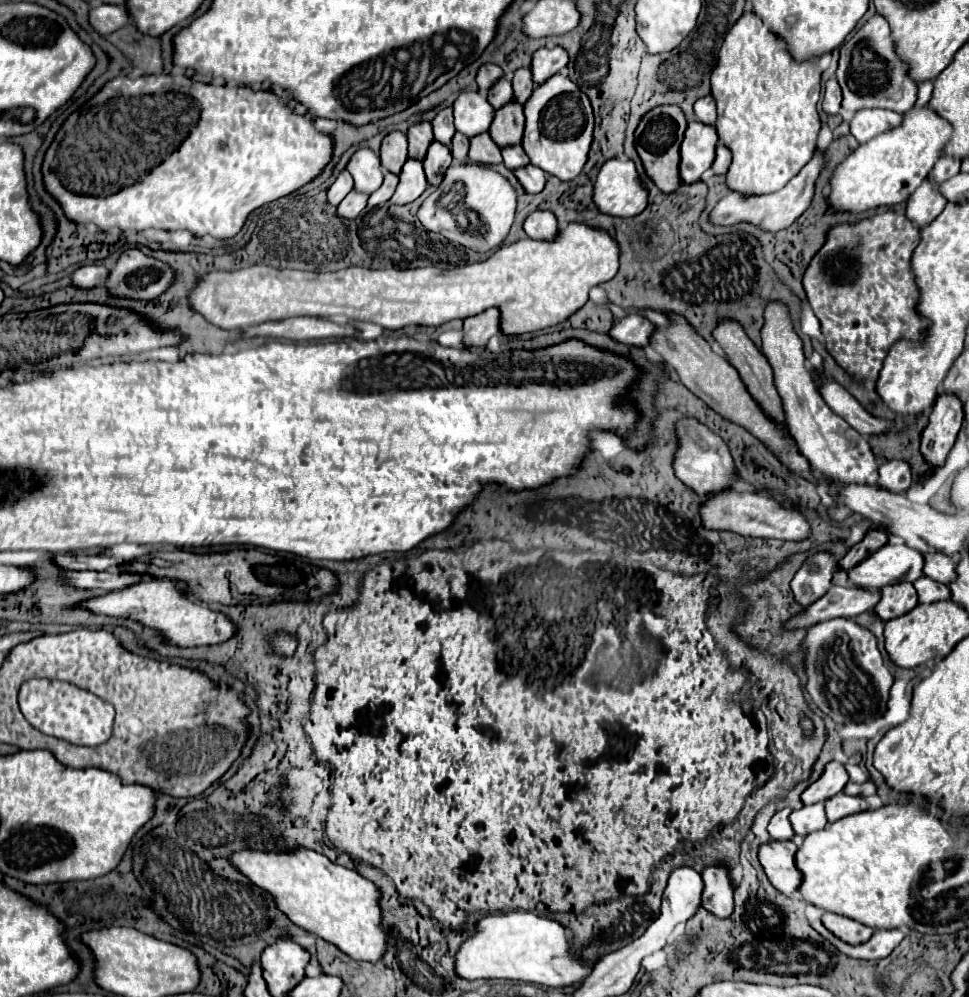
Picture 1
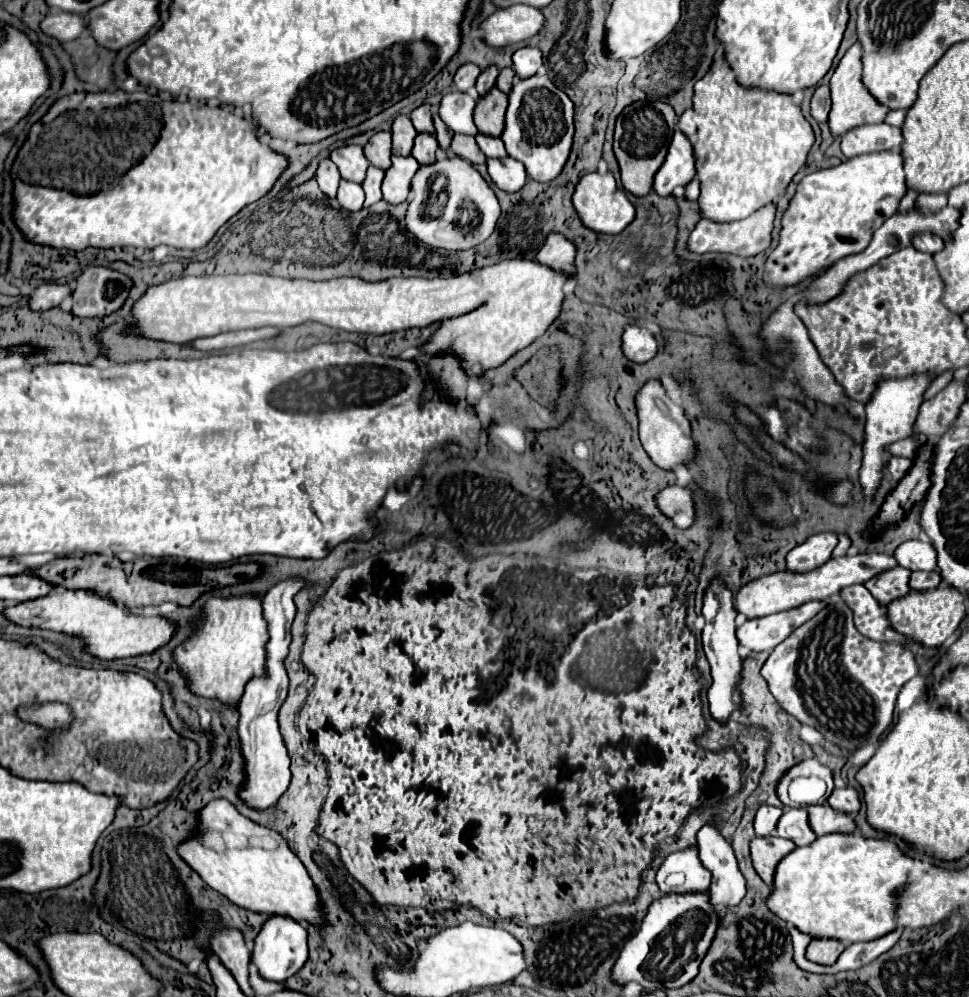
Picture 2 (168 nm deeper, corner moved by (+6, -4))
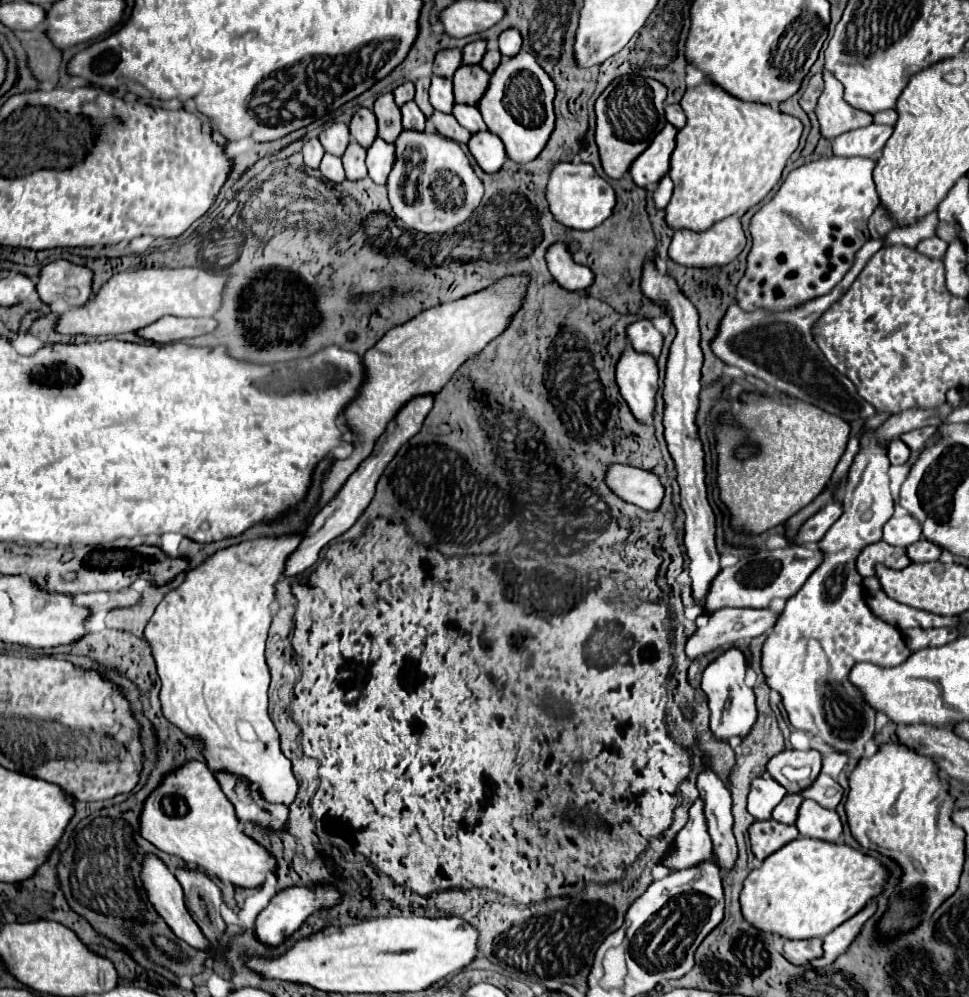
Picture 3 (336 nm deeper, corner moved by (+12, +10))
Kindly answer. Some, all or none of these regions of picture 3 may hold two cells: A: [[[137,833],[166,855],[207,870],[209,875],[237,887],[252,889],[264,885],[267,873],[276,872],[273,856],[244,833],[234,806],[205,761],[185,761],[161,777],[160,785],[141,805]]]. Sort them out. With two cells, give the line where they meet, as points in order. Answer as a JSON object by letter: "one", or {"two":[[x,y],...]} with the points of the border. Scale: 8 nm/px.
{"A":"one"}

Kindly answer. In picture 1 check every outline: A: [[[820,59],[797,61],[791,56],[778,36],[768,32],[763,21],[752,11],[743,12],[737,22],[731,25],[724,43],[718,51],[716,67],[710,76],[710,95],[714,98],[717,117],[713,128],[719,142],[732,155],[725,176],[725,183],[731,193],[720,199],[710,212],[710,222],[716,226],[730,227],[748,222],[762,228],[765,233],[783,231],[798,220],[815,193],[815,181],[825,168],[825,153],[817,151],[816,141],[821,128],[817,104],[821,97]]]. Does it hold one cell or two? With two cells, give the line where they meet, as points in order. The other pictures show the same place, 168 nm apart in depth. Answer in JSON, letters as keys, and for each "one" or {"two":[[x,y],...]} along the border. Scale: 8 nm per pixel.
{"A":{"two":[[816,150],[807,162],[779,189],[749,197],[743,197],[736,191],[731,192]]}}

